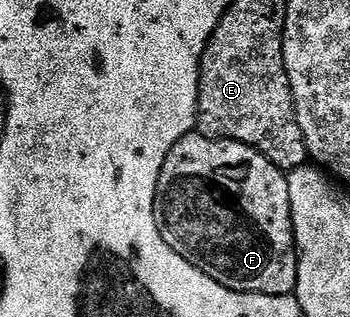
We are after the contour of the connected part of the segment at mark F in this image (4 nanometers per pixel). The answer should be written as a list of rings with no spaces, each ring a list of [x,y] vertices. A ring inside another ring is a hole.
[[[200,132],[183,136],[183,140],[179,140],[175,148],[171,148],[157,181],[157,195],[153,211],[155,212],[155,224],[159,228],[159,236],[163,236],[163,240],[167,240],[171,249],[179,252],[179,256],[183,256],[183,260],[195,264],[195,268],[199,268],[204,274],[211,276],[211,280],[223,284],[228,290],[237,290],[240,294],[292,295],[296,288],[297,278],[297,244],[296,236],[293,234],[291,197],[288,192],[286,175],[286,171],[271,164],[267,156],[263,156],[258,150],[242,142],[218,140]]]

